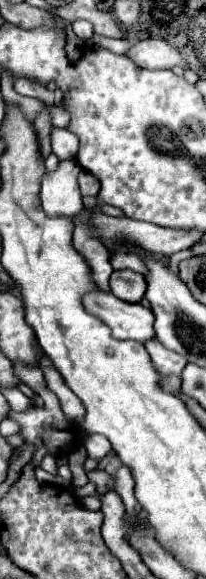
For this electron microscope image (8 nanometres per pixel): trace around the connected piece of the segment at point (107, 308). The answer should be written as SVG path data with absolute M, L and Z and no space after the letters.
M94 291L84 297L84 307L90 309L92 315L100 317L110 327L112 337L118 341L132 339L146 343L156 337L154 313L140 303L128 303L112 293Z

